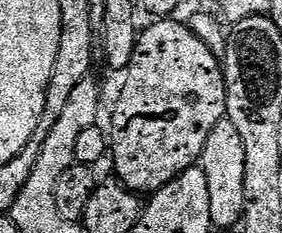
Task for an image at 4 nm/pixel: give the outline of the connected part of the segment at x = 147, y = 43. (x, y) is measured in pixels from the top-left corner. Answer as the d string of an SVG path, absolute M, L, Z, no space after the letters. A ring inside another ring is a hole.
M173 17L158 18L156 21L150 22L149 28L140 32L136 41L136 47L133 51L133 59L130 61L125 75L125 88L121 91L121 96L117 99L117 112L113 115L113 131L111 127L111 160L113 159L113 167L117 170L116 178L129 191L138 193L155 193L159 189L163 189L173 179L178 177L188 169L194 166L200 160L207 145L207 137L211 136L211 131L226 118L227 108L231 103L231 95L227 90L227 71L221 68L222 60L215 52L212 52L207 45L196 36L189 23L177 23Z

